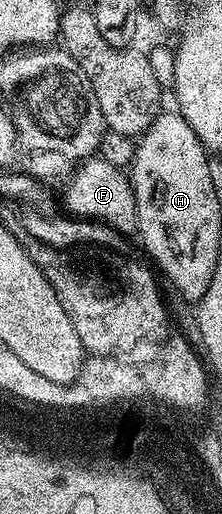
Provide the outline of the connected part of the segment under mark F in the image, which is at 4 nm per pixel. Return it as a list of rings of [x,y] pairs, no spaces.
[[[93,155],[82,161],[64,183],[66,186],[62,189],[62,197],[60,193],[60,205],[65,212],[75,217],[86,217],[89,221],[103,221],[124,235],[137,234],[136,195],[129,176],[123,170],[112,167],[112,163],[103,157]]]

